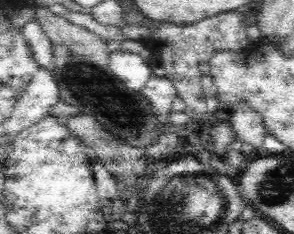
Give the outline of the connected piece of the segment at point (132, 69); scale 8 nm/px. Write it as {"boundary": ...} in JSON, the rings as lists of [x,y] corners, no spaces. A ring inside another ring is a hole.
{"boundary":[[[116,50],[110,54],[107,63],[118,82],[134,91],[141,91],[152,76],[149,63],[134,52]]]}

